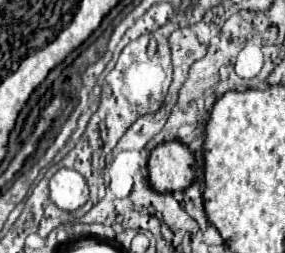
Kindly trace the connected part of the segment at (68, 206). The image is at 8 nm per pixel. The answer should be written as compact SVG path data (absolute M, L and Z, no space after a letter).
M59 168L49 182L49 198L61 210L75 212L89 198L89 188L85 178L71 168Z

